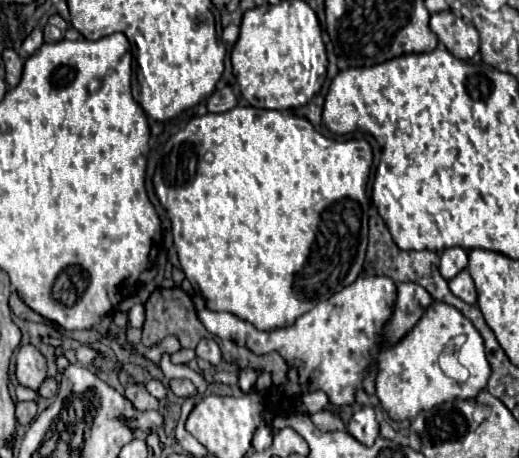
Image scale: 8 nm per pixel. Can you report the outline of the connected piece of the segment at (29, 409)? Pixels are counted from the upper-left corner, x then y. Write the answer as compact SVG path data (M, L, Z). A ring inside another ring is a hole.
M17 402L17 420L21 426L29 426L37 416L35 402Z

